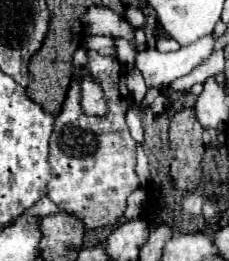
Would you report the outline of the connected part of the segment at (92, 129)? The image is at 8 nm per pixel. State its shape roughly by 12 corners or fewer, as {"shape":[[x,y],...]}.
{"shape":[[88,52],[106,116],[74,78],[50,136],[48,198],[86,230],[140,186],[134,104],[114,56]]}

